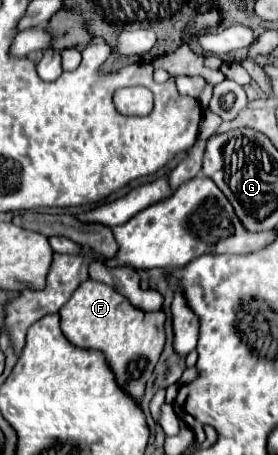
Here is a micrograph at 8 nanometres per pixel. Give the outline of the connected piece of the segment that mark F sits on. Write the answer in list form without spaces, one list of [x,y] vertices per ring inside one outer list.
[[[87,279],[75,289],[73,297],[61,307],[61,329],[73,345],[103,351],[117,377],[117,383],[133,399],[141,399],[147,381],[151,379],[153,369],[165,347],[163,311],[143,311],[131,305],[127,297],[123,297],[107,283]]]

